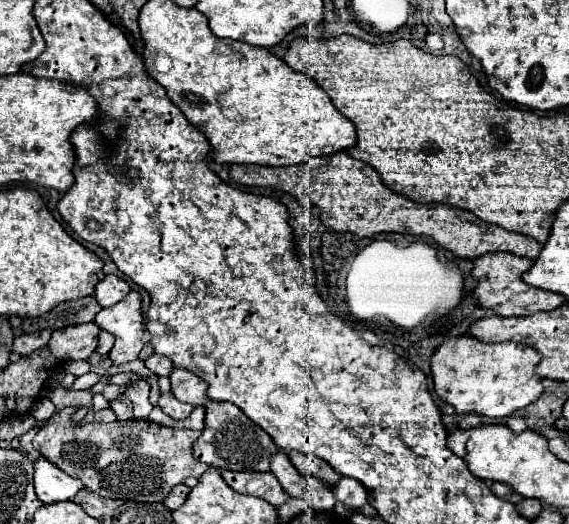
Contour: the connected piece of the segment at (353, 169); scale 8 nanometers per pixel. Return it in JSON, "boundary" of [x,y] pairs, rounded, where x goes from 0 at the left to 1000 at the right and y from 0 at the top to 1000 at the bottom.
{"boundary":[[[591,290],[591,294],[580,294],[580,298],[559,298],[552,305],[552,317],[541,317],[541,313],[524,313],[524,317],[506,317],[506,321],[485,321],[485,317],[453,317],[453,313],[436,313],[436,317],[425,317],[425,313],[411,313],[404,321],[404,340],[418,351],[429,351],[429,355],[478,355],[478,359],[489,359],[489,363],[499,363],[506,370],[513,370],[531,397],[548,397],[555,401],[562,424],[569,431],[576,431],[580,439],[591,439],[591,443],[619,443],[626,450],[647,450],[654,454],[657,447],[668,447],[668,443],[703,443],[703,447],[728,447],[728,450],[756,450],[763,454],[777,473],[791,477],[794,485],[808,489],[808,492],[840,492],[847,485],[858,485],[858,481],[900,481],[900,485],[910,485],[910,489],[924,489],[931,496],[942,496],[949,477],[953,477],[953,466],[935,458],[935,454],[924,454],[910,443],[896,443],[889,435],[879,435],[872,427],[858,427],[844,416],[837,416],[833,408],[819,405],[819,401],[808,401],[808,397],[798,397],[798,393],[784,393],[784,389],[728,389],[724,382],[703,374],[703,370],[692,370],[685,359],[678,359],[664,336],[664,328],[647,317],[643,309],[636,305],[626,305],[619,298],[612,298],[608,290]]]}

